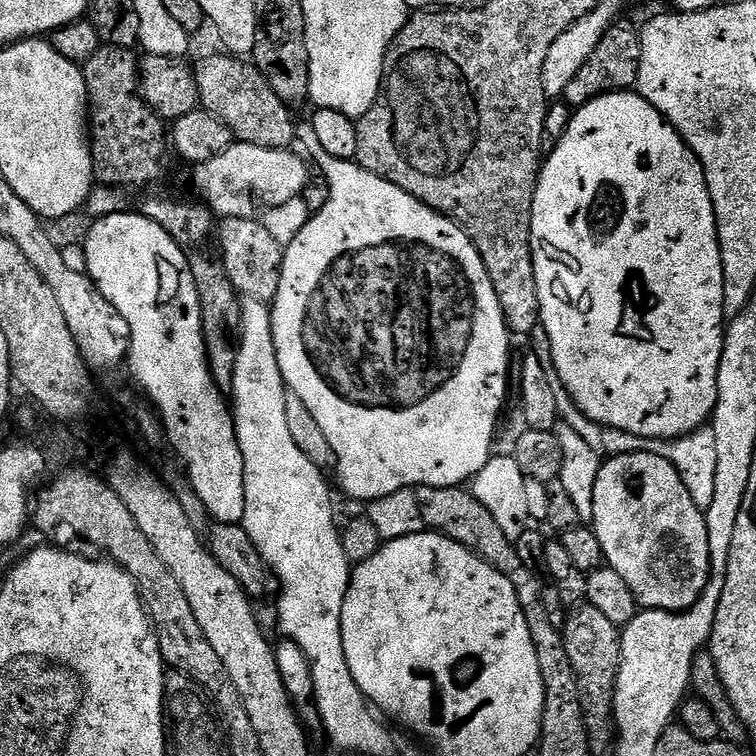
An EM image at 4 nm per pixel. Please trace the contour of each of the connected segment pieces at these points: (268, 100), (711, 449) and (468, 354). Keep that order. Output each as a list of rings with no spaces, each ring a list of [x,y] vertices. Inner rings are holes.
[[[231,54],[208,56],[194,71],[200,94],[200,108],[214,114],[241,144],[263,148],[291,149],[298,136],[298,124],[292,121],[288,105],[270,90],[270,82],[257,70],[255,63]]]
[[[711,426],[695,428],[690,434],[678,436],[675,440],[647,440],[634,434],[626,434],[626,430],[604,428],[599,451],[605,457],[621,456],[631,452],[657,452],[666,458],[678,470],[682,482],[686,482],[686,490],[690,490],[690,498],[702,510],[707,510],[710,501],[714,498],[714,473],[718,467],[718,445],[714,439],[714,430]]]
[[[329,159],[325,163],[324,168],[322,168],[322,174],[326,178],[326,182],[330,182],[330,202],[326,202],[326,206],[322,206],[322,210],[311,213],[306,226],[302,226],[302,230],[298,230],[298,238],[294,238],[294,242],[290,242],[284,248],[284,261],[280,271],[278,294],[276,299],[271,301],[270,304],[274,346],[278,354],[278,366],[282,370],[282,378],[285,385],[289,393],[297,395],[298,398],[302,398],[302,402],[306,402],[306,410],[310,410],[310,414],[314,414],[314,419],[318,422],[318,427],[322,430],[322,434],[326,434],[326,442],[330,442],[330,450],[335,460],[334,473],[336,472],[337,478],[340,479],[341,490],[350,499],[371,502],[378,498],[386,498],[386,494],[394,494],[394,490],[406,490],[407,488],[415,490],[422,486],[458,488],[467,485],[469,481],[480,473],[482,466],[486,466],[486,462],[491,460],[494,455],[492,443],[496,440],[496,427],[500,424],[500,411],[503,410],[504,399],[508,396],[508,336],[510,337],[510,329],[504,321],[504,311],[498,302],[498,294],[494,290],[490,274],[486,270],[486,266],[482,262],[474,242],[470,242],[470,238],[453,220],[446,218],[441,212],[434,211],[430,206],[418,202],[418,198],[406,194],[406,190],[398,190],[398,186],[394,186],[390,182],[386,182],[386,178],[366,170],[361,164],[356,163],[355,159]]]

